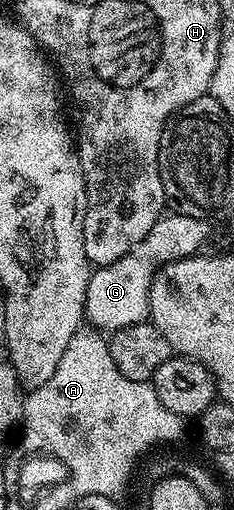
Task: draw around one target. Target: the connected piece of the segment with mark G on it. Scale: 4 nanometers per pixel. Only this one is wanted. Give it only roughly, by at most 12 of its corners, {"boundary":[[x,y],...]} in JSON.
{"boundary":[[164,214],[127,255],[90,274],[86,320],[146,322],[164,265],[196,256],[206,218]]}

